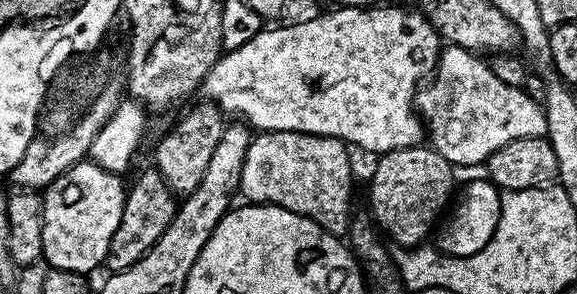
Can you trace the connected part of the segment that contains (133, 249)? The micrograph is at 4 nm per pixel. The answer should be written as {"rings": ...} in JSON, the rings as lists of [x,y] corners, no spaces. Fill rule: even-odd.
{"rings":[[[155,168],[142,171],[137,176],[136,183],[127,187],[122,208],[122,220],[110,240],[106,259],[106,266],[109,266],[107,269],[112,272],[125,270],[138,260],[142,260],[142,256],[146,256],[146,252],[150,252],[150,248],[154,248],[158,236],[162,236],[162,232],[166,232],[166,228],[170,228],[176,215],[177,205],[177,195],[173,194],[171,188],[164,183],[162,176]]]}

